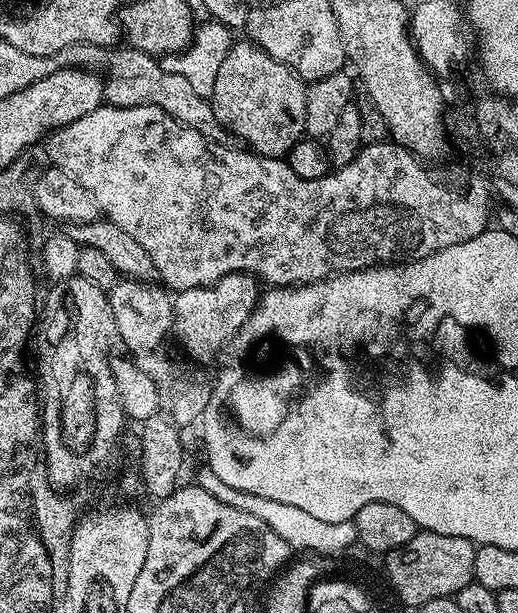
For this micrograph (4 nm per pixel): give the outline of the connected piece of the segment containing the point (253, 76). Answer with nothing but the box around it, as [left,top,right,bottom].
[211,39,307,158]

